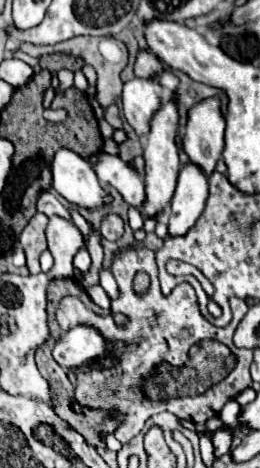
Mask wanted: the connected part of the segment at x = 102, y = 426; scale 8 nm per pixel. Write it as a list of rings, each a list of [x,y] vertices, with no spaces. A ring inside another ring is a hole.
[[[52,337],[50,341],[46,341],[46,343],[36,351],[36,365],[38,365],[42,377],[48,381],[48,385],[52,387],[52,391],[54,391],[54,395],[56,395],[56,407],[54,407],[54,411],[56,411],[64,421],[68,421],[90,445],[96,445],[96,447],[100,445],[100,447],[104,447],[104,435],[106,435],[106,433],[112,433],[112,431],[118,427],[116,419],[108,419],[108,415],[104,415],[102,411],[98,411],[98,409],[88,409],[88,407],[80,407],[80,405],[74,401],[74,383],[68,379],[66,371],[52,359],[52,347],[54,347],[54,337]]]

